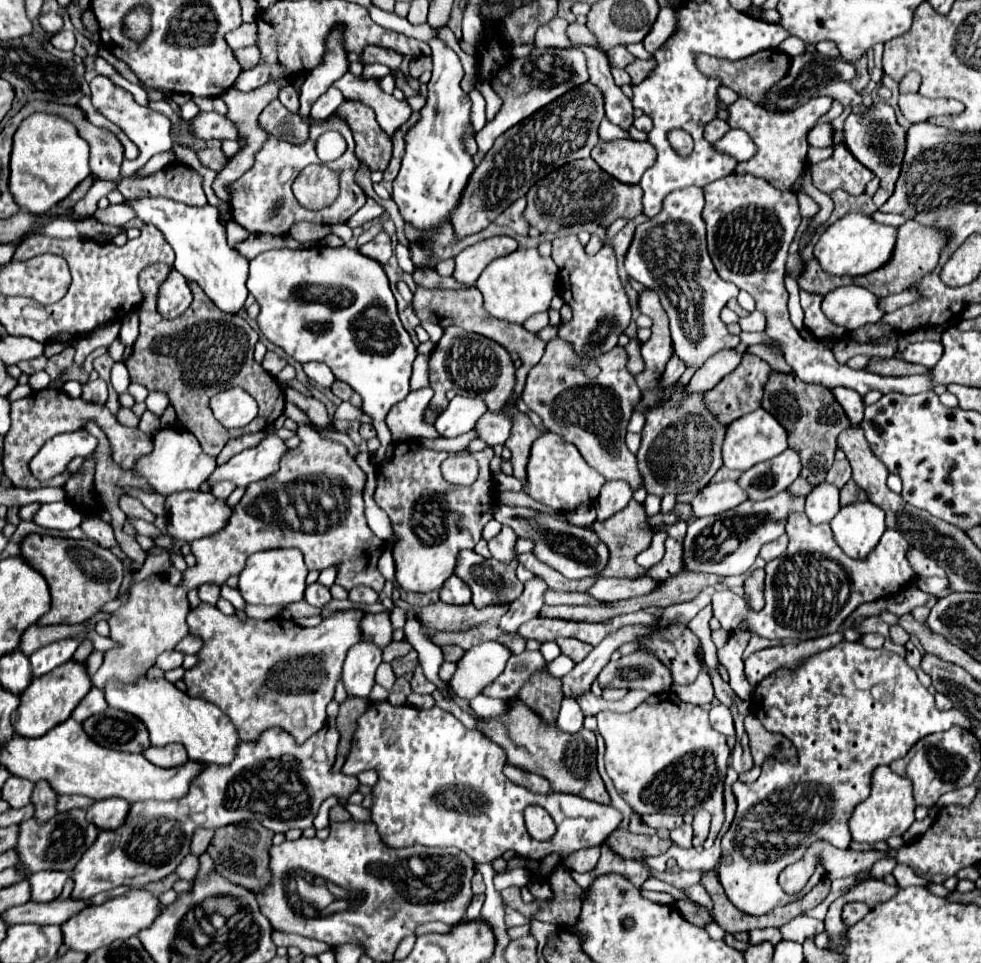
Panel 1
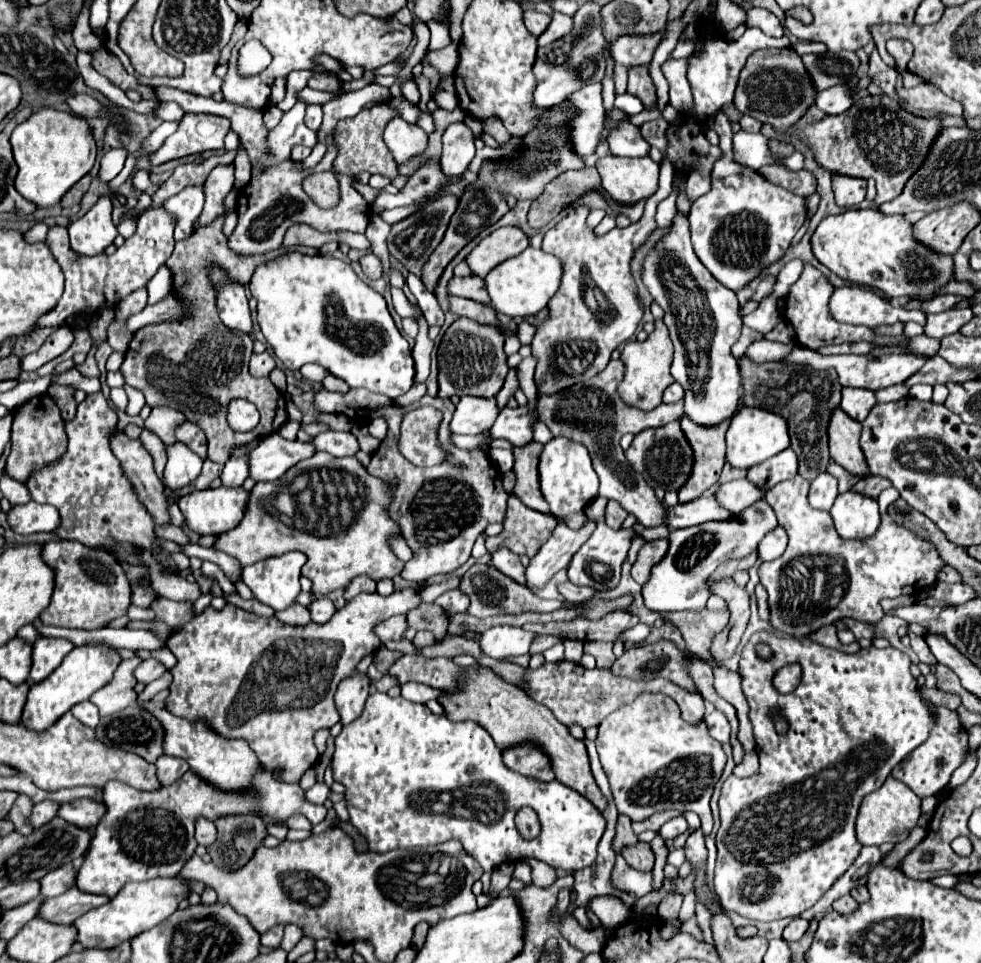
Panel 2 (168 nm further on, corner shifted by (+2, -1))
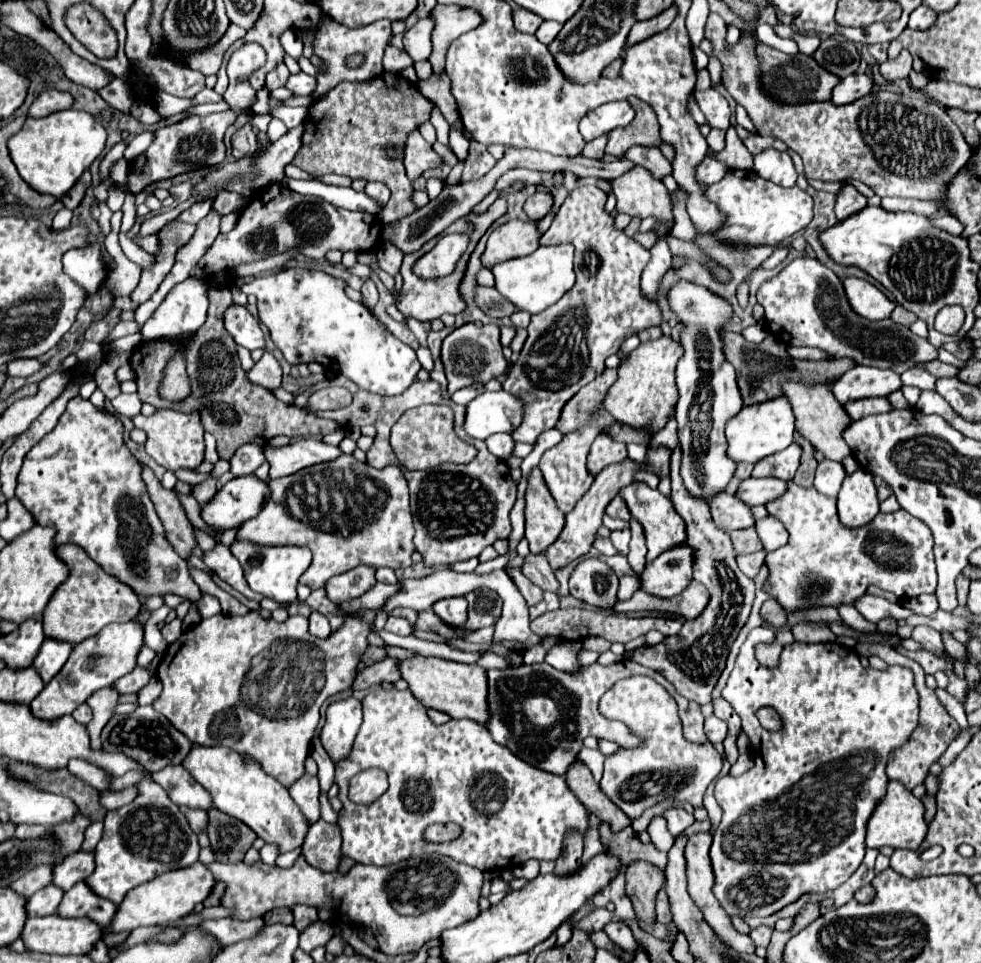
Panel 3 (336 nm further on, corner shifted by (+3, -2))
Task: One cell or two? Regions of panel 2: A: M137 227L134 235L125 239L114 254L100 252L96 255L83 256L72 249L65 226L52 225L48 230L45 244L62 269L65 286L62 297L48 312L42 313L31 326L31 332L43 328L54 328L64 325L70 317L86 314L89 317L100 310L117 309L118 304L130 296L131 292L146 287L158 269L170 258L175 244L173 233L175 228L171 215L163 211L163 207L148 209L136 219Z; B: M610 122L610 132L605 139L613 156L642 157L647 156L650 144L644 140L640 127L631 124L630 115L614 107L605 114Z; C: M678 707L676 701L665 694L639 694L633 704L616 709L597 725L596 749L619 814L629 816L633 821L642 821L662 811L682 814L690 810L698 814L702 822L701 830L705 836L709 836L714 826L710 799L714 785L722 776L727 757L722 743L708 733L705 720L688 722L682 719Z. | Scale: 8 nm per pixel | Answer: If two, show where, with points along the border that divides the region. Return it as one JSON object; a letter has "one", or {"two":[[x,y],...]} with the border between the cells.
{"A":"one","B":"one","C":"one"}

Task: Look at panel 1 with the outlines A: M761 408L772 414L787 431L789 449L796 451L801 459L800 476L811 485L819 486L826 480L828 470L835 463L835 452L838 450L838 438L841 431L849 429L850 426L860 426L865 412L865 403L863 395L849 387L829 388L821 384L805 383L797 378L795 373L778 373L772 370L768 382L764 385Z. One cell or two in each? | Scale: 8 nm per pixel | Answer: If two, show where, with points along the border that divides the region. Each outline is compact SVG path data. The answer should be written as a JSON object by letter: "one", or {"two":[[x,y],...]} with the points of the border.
{"A":{"two":[[831,388],[831,393],[851,425]]}}

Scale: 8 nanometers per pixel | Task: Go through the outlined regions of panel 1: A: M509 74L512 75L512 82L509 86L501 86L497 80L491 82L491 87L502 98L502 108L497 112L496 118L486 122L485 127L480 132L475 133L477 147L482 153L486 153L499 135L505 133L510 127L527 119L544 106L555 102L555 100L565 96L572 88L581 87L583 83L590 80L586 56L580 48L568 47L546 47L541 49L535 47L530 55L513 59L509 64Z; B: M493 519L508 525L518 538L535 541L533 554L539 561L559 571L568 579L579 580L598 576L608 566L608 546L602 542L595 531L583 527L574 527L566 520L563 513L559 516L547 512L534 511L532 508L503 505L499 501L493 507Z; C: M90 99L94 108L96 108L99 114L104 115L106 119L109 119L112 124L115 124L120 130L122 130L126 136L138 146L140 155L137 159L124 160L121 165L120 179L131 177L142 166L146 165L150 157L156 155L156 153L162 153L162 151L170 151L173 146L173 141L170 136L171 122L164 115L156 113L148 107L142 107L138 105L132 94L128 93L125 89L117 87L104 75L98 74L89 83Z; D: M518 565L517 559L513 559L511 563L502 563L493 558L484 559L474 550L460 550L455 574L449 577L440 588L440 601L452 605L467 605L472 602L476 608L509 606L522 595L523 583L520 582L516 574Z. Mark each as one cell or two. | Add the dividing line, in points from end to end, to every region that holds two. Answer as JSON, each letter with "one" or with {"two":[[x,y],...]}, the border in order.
{"A":"one","B":"one","C":"one","D":{"two":[[454,574],[468,587],[471,601]]}}

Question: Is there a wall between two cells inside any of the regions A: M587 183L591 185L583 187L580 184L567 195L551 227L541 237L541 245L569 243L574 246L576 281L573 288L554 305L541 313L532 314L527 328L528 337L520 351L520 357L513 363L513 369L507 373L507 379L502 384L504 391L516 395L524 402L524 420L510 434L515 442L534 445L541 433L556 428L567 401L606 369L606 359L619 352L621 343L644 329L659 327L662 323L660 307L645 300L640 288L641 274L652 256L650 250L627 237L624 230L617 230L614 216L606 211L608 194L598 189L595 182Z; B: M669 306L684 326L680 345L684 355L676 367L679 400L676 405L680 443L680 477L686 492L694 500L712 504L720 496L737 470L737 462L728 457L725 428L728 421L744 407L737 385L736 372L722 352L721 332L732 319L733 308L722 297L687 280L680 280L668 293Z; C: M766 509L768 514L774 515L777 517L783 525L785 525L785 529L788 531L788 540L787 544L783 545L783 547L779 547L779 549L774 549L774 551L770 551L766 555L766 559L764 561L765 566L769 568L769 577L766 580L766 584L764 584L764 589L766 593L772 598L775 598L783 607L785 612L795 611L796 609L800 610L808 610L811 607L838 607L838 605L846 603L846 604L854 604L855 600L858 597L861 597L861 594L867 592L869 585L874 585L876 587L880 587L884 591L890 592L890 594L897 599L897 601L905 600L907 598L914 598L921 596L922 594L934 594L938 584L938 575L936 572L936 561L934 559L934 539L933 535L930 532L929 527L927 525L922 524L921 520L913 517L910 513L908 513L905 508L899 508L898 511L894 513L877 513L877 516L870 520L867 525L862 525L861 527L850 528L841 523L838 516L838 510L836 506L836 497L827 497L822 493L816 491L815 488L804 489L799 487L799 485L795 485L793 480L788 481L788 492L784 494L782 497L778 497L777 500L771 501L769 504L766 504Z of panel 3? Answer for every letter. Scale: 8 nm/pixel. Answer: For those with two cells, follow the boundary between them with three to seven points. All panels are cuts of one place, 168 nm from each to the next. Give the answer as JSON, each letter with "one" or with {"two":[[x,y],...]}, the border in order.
{"A":"one","B":"one","C":"one"}

